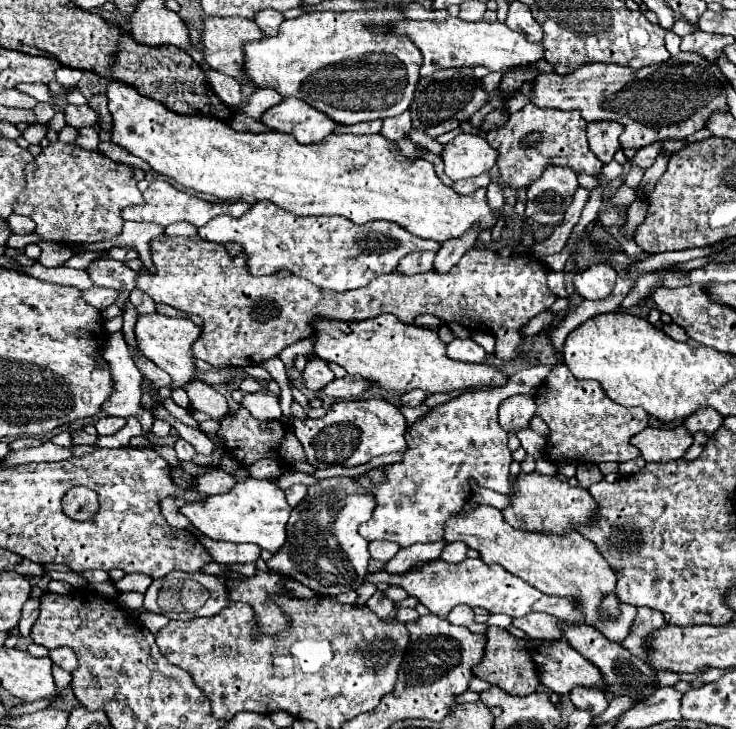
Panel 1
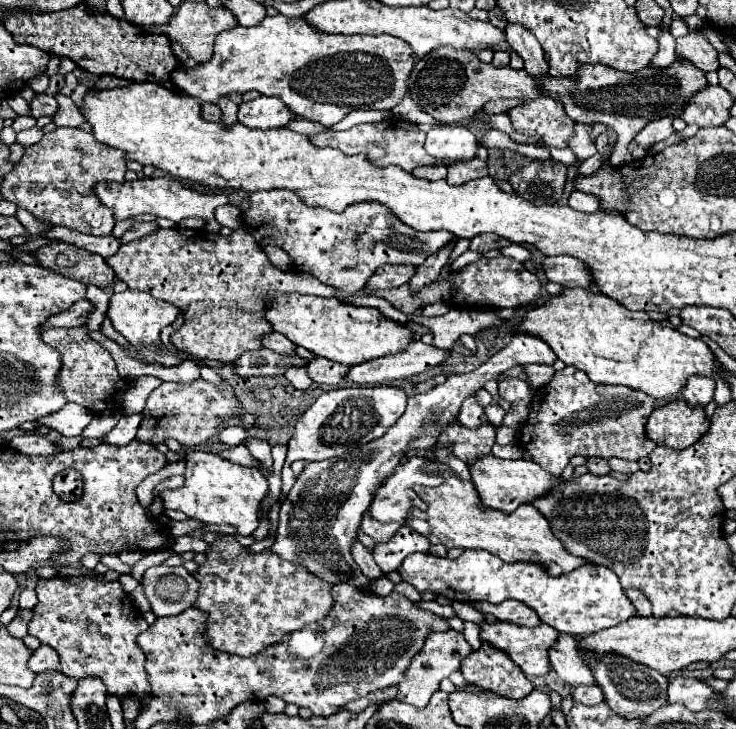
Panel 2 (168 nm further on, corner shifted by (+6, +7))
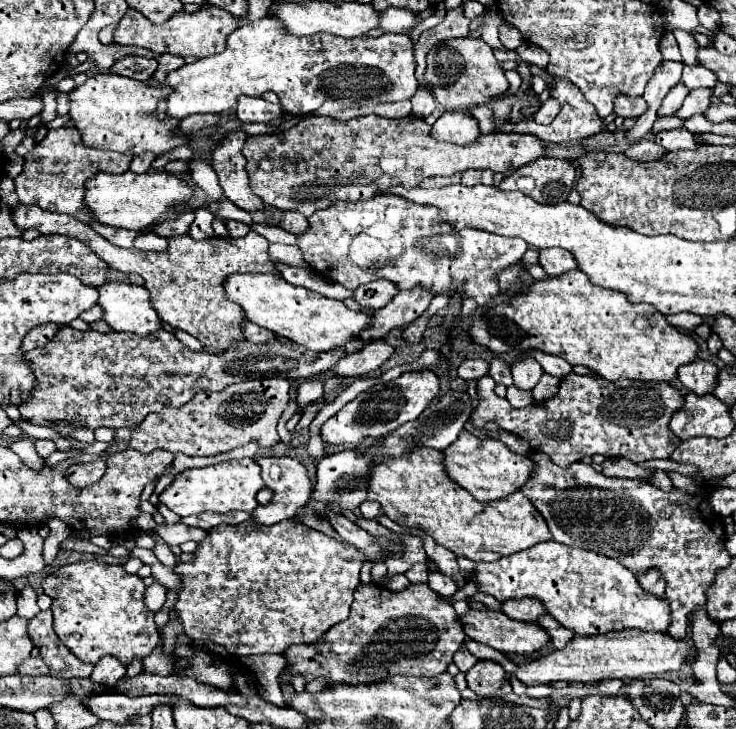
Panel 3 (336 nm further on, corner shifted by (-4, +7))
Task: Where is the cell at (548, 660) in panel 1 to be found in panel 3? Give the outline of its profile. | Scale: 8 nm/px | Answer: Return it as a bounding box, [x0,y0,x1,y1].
[460,611,550,655]

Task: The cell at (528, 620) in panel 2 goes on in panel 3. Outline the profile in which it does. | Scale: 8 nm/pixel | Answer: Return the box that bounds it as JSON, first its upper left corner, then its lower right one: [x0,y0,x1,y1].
[502,601,546,621]

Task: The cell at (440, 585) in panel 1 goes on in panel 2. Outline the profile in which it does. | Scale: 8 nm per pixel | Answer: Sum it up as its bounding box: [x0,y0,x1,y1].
[400,549,636,637]

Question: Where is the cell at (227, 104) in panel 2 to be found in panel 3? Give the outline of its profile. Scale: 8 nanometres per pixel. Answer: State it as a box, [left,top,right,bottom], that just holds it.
[212,129,262,211]

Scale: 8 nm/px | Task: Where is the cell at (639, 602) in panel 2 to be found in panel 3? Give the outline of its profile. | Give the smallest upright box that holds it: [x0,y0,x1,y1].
[638,571,666,599]

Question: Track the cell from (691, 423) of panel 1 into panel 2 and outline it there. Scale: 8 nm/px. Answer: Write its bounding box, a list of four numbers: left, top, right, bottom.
[682,377,714,405]

